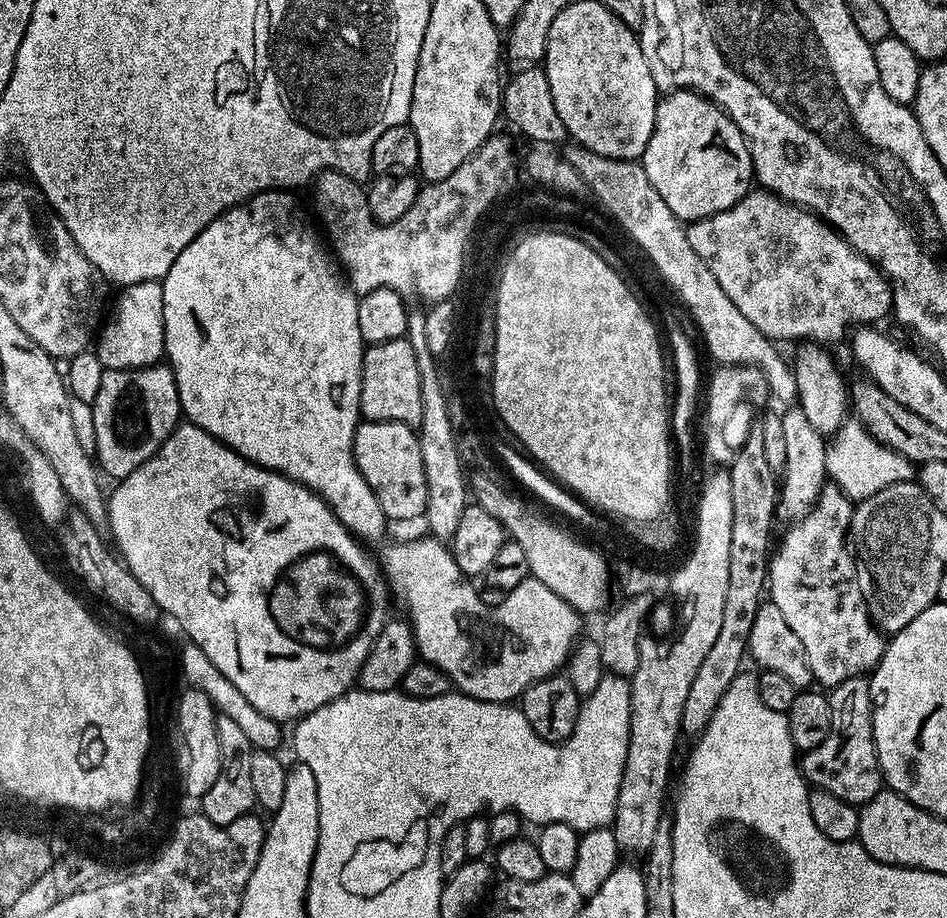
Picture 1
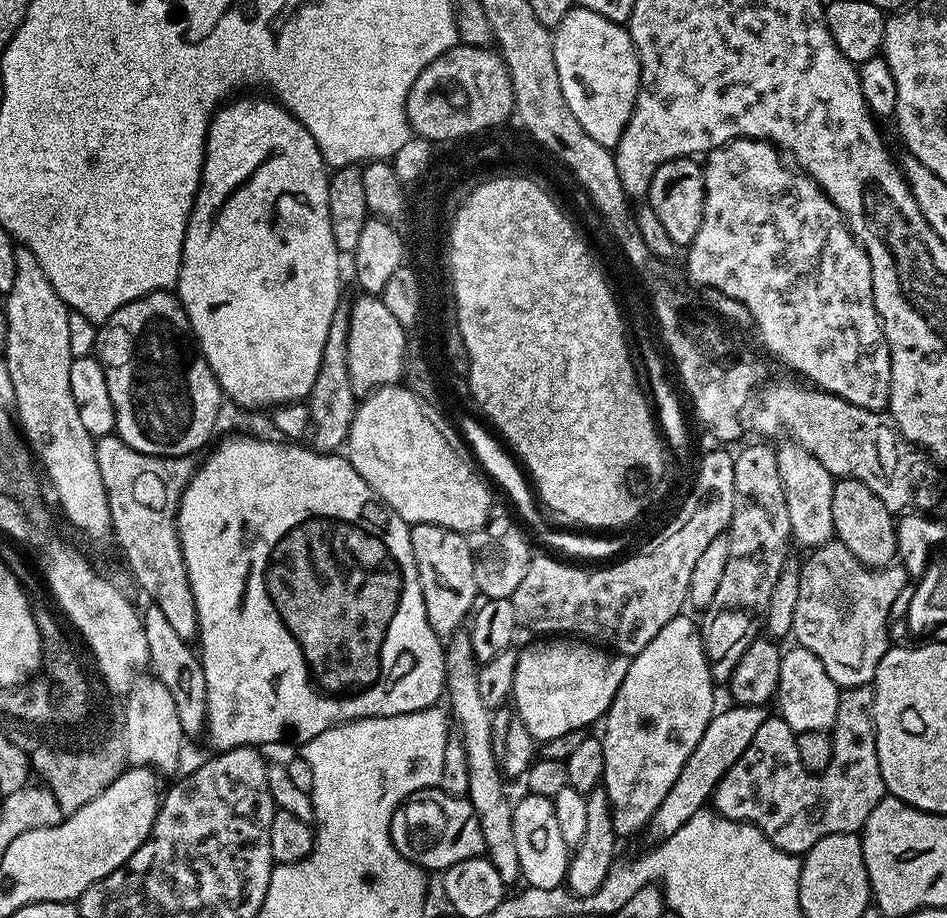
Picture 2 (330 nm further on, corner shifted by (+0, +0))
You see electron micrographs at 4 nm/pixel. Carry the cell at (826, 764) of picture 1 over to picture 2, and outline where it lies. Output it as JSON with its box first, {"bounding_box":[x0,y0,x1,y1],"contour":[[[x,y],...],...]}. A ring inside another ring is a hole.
{"bounding_box":[711,684,886,854],"contour":[[[863,684],[843,689],[838,702],[838,718],[835,728],[831,729],[834,758],[830,758],[830,766],[822,773],[808,772],[806,766],[798,758],[796,733],[779,718],[765,718],[762,726],[758,726],[758,734],[750,738],[750,746],[742,750],[742,758],[726,770],[726,774],[718,782],[716,791],[712,793],[711,803],[715,811],[731,820],[740,820],[744,824],[752,824],[778,850],[803,854],[809,852],[822,838],[830,834],[859,833],[864,827],[866,818],[874,814],[874,806],[882,802],[886,795],[882,770],[878,766],[878,746],[876,745],[876,723],[872,721],[875,687]]]}

